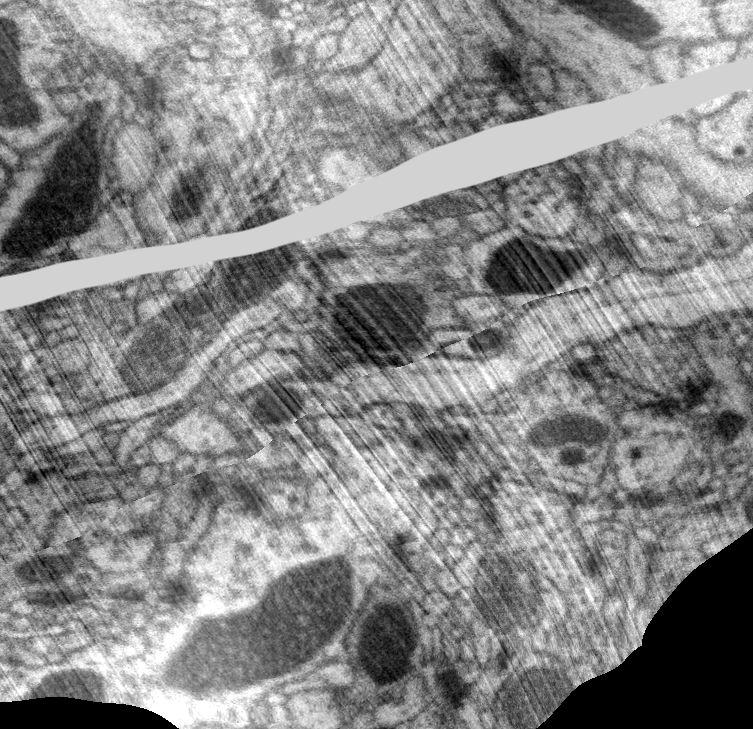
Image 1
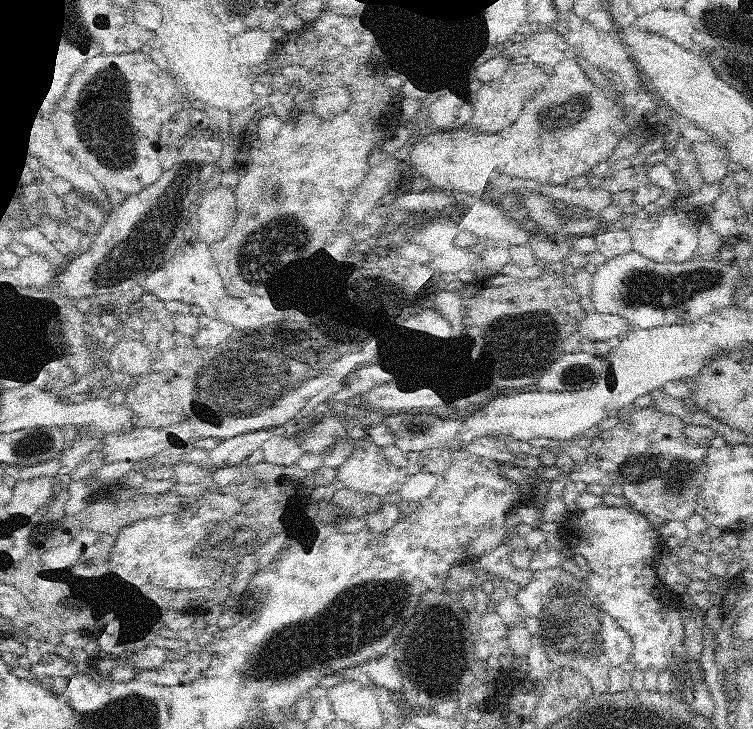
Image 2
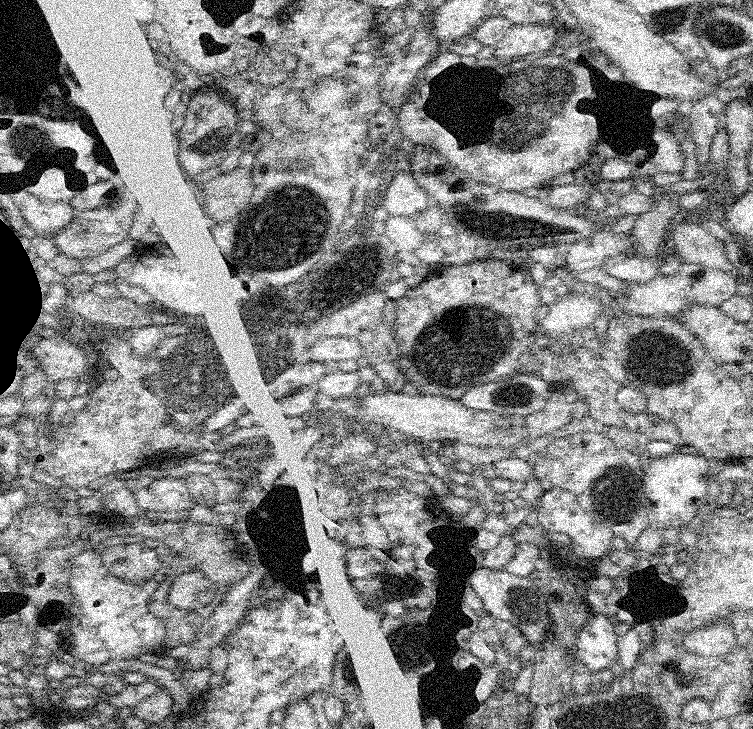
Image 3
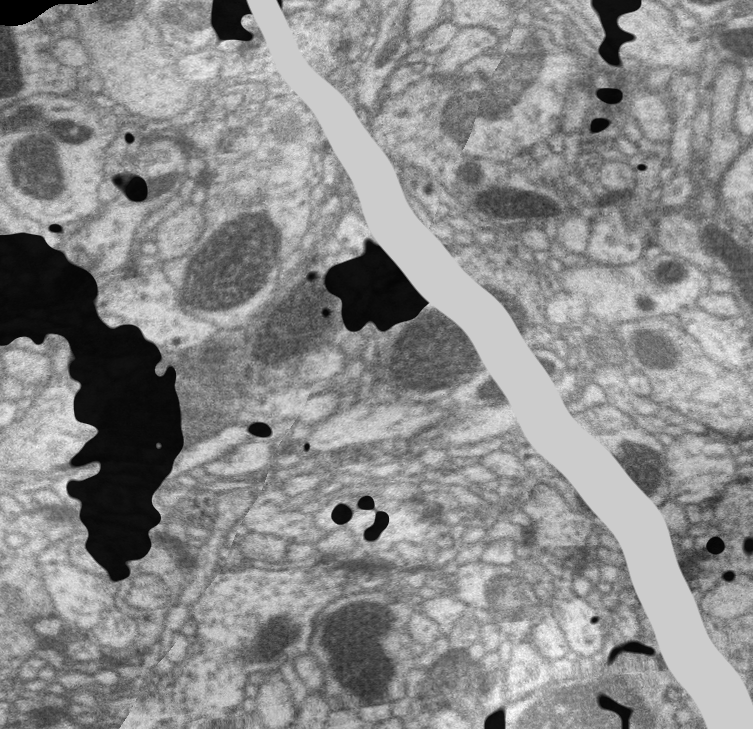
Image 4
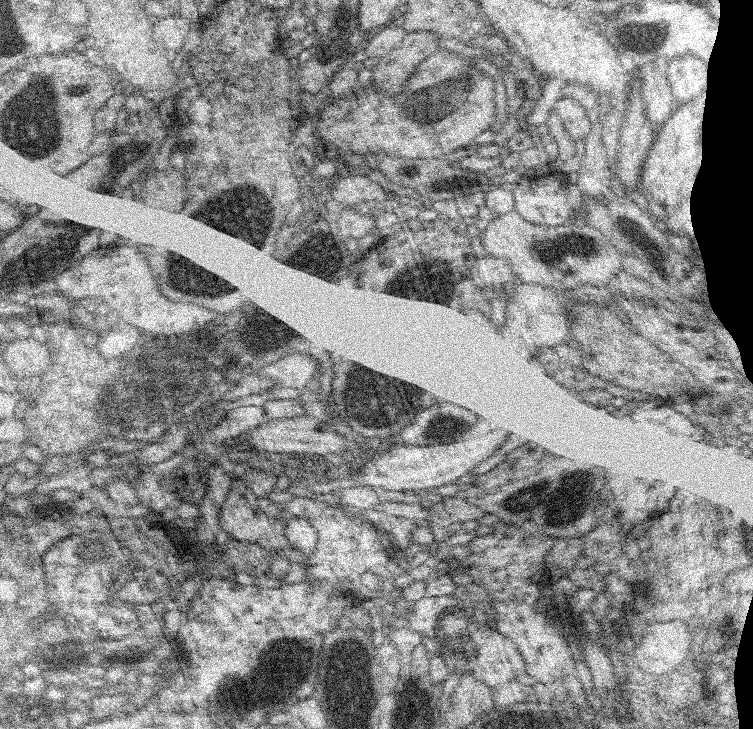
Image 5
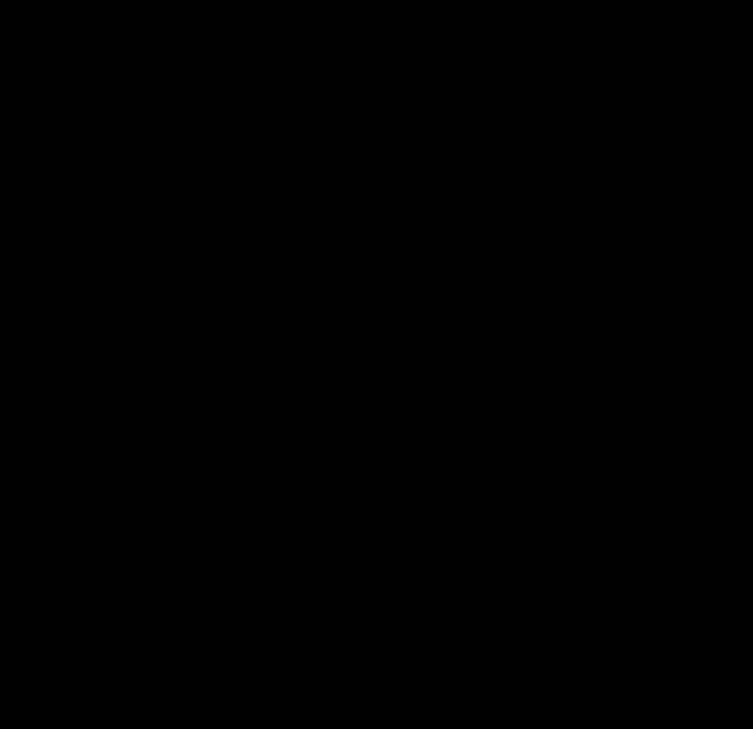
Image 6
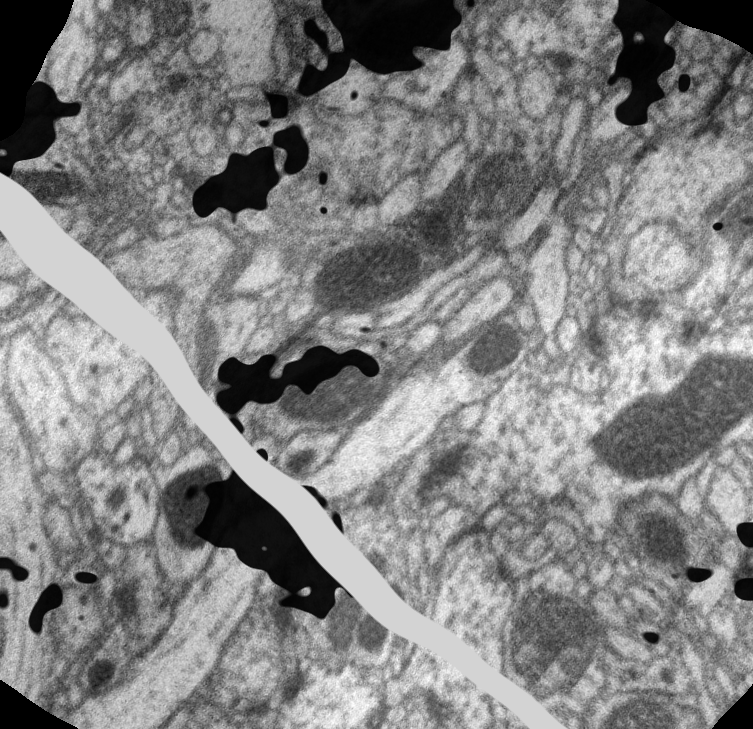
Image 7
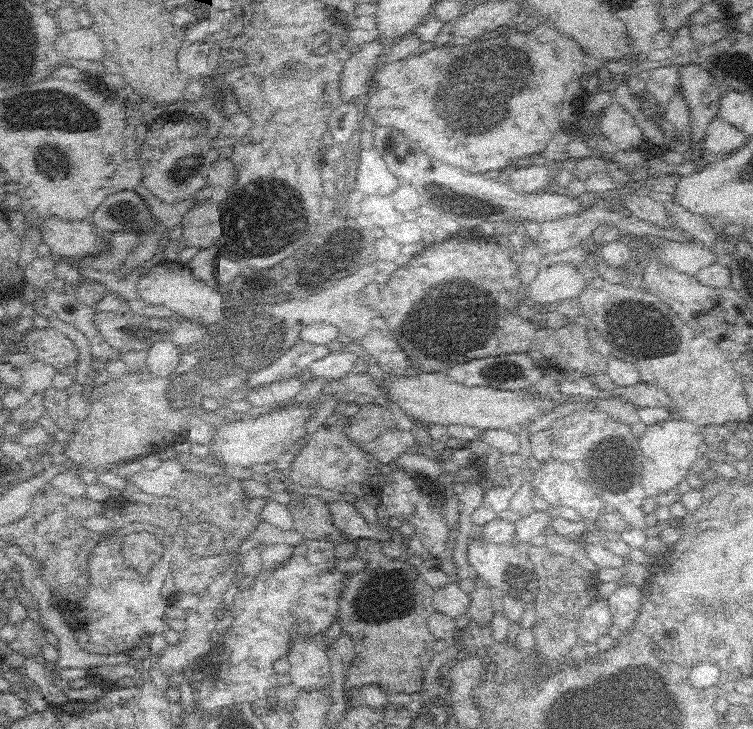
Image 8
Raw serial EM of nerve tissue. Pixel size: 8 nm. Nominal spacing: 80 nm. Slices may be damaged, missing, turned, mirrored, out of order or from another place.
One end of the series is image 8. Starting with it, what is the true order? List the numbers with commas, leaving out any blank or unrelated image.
8, 3, 4, 5, 2, 1, 7

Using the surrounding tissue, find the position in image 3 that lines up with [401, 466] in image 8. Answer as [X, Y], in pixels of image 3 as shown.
[400, 487]

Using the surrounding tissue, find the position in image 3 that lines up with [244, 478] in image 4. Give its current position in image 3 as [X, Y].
[298, 421]

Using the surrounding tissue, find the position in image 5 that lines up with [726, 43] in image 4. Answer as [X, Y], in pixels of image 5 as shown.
[630, 40]

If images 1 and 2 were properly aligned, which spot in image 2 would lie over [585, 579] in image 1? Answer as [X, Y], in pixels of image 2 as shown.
[663, 616]

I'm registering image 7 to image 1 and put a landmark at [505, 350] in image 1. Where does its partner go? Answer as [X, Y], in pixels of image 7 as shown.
[305, 479]

